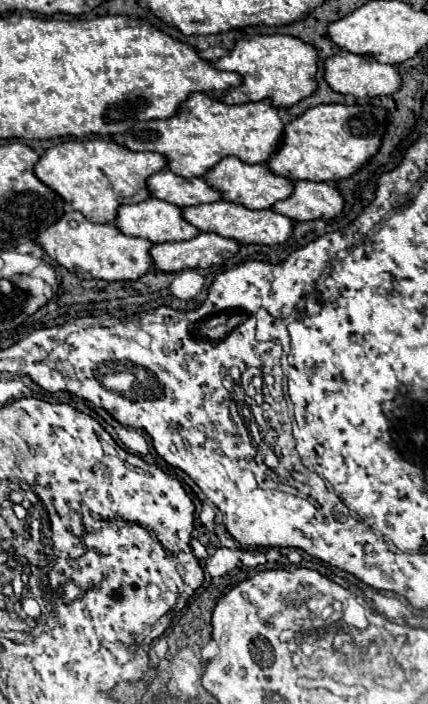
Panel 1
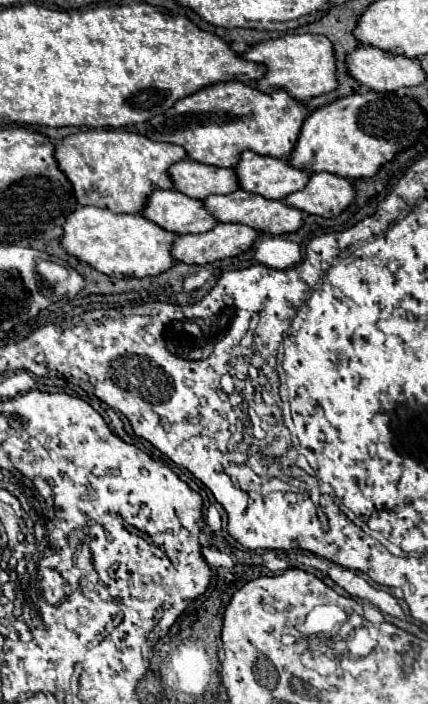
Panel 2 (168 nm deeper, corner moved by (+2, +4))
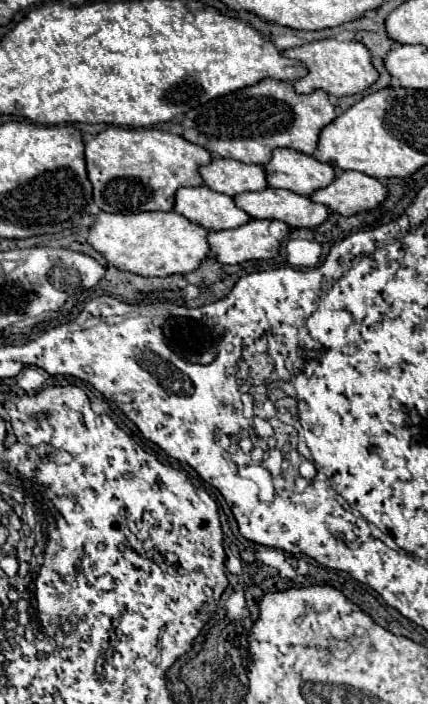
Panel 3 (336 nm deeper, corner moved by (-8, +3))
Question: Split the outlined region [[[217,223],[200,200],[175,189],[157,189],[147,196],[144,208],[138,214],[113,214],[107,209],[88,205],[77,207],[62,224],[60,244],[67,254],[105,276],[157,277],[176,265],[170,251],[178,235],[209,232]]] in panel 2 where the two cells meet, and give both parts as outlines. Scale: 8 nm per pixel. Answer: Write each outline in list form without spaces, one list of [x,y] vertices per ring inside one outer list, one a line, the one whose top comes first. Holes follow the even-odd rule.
[[[175,189],[153,190],[138,213],[177,235],[209,232],[218,223],[200,200],[189,198]]]
[[[82,205],[70,212],[62,227],[60,244],[63,250],[105,276],[157,277],[176,265],[170,251],[178,235],[153,224],[139,213],[113,214],[107,209]]]

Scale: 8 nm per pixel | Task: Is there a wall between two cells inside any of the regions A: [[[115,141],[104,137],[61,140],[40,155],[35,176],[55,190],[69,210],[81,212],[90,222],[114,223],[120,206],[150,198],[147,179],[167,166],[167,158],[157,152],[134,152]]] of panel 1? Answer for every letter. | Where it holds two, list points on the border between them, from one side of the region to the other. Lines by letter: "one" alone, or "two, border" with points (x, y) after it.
A: one

